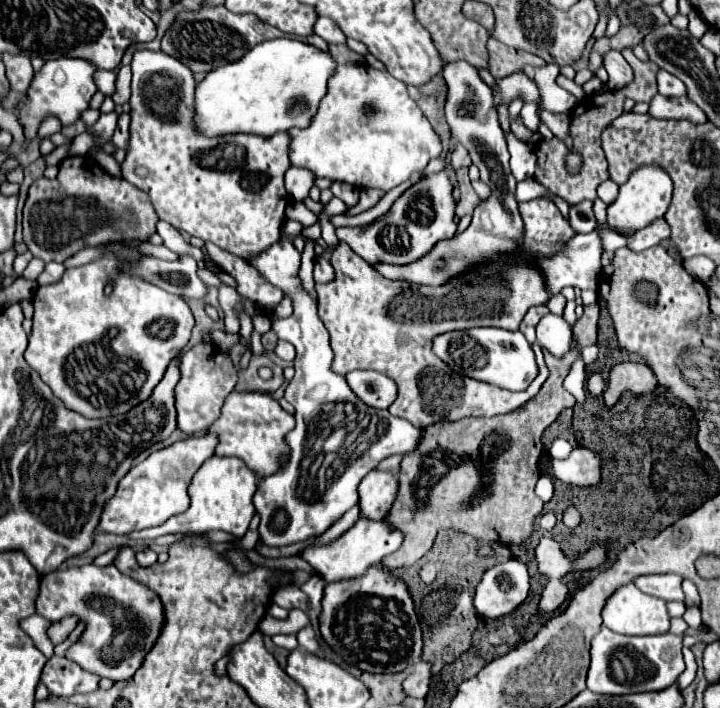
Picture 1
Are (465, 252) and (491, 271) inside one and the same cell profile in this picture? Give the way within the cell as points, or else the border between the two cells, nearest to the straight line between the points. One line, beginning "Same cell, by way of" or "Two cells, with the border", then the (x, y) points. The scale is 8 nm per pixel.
Two cells, with the border (391, 279), (404, 281), (406, 285), (438, 287), (444, 285), (447, 281), (451, 281), (453, 277), (463, 274), (473, 265), (510, 256)

